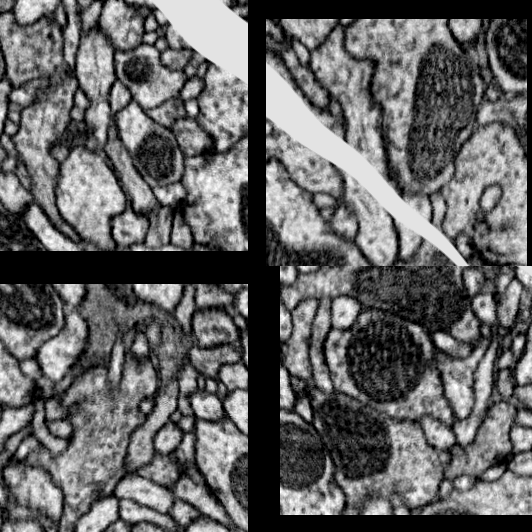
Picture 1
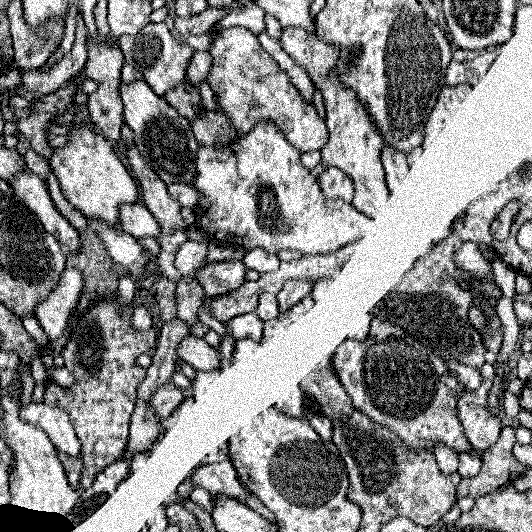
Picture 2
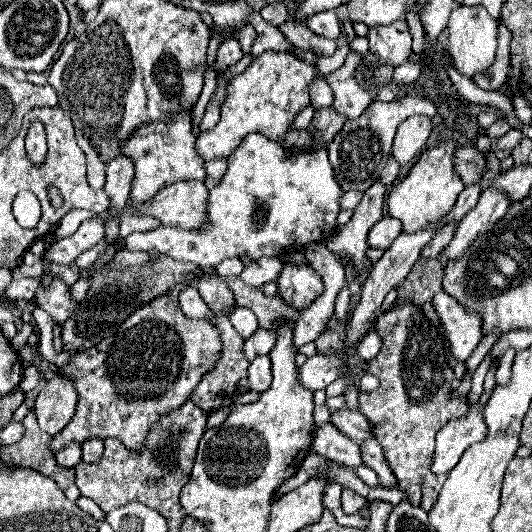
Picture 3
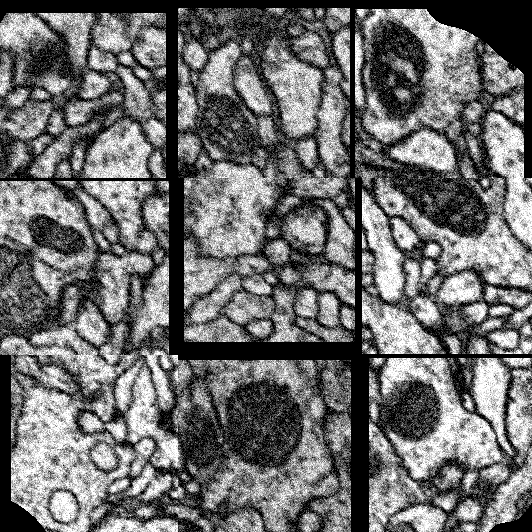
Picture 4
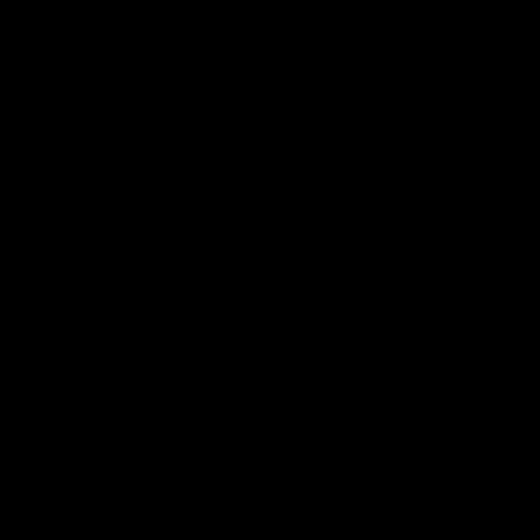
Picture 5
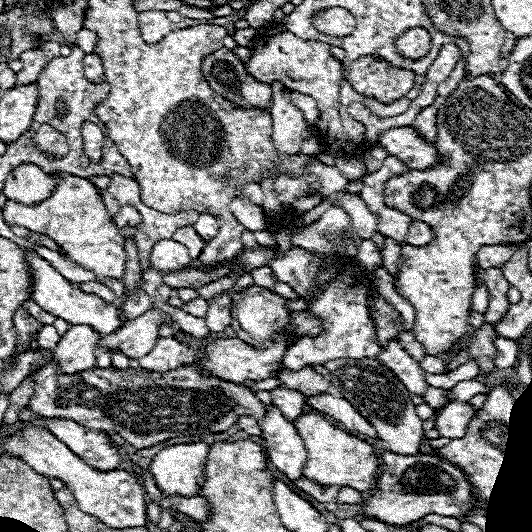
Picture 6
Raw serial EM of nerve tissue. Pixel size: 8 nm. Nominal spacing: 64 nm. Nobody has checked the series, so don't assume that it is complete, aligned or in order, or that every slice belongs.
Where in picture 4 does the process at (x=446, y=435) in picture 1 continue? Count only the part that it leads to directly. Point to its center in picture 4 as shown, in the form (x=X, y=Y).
(x=308, y=523)

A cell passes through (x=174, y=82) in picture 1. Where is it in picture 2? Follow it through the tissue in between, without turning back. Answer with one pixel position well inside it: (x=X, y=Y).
(x=161, y=61)

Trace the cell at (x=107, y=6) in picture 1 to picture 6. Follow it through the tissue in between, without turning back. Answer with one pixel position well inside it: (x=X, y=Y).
(x=452, y=421)

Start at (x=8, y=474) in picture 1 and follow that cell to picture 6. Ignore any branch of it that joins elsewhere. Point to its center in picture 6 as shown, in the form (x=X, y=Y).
(x=92, y=446)

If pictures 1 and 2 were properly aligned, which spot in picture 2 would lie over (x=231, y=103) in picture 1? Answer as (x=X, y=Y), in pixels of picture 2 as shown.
(x=244, y=85)

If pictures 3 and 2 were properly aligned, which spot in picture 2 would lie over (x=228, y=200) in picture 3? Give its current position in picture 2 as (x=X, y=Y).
(x=293, y=190)

